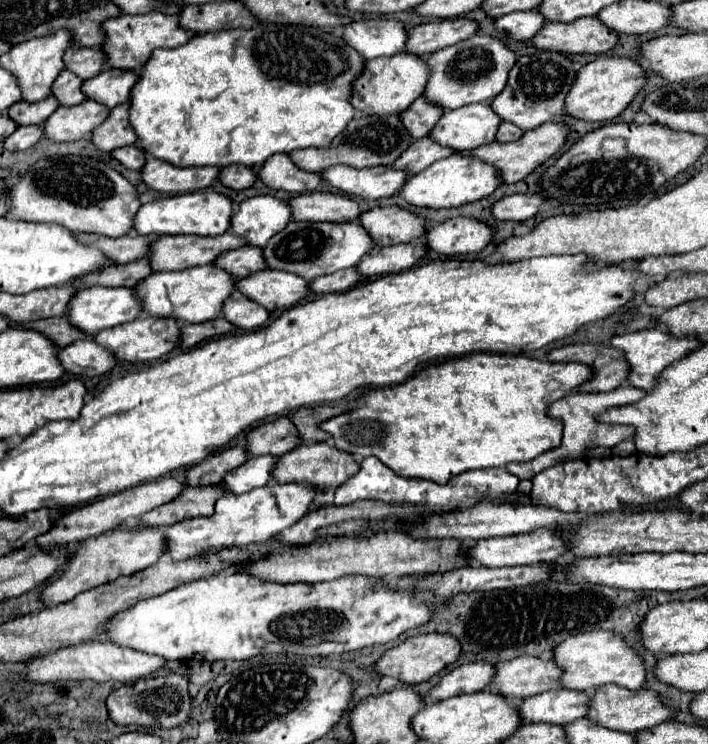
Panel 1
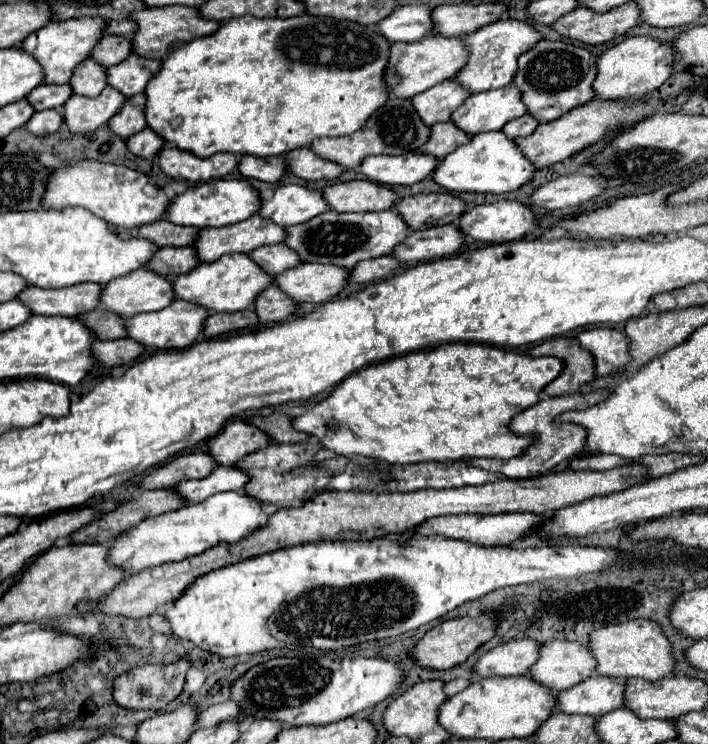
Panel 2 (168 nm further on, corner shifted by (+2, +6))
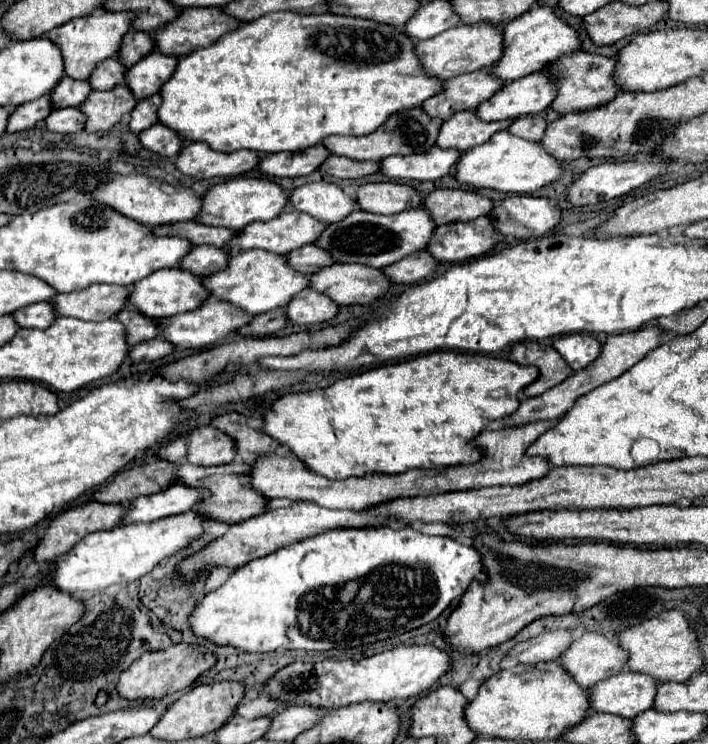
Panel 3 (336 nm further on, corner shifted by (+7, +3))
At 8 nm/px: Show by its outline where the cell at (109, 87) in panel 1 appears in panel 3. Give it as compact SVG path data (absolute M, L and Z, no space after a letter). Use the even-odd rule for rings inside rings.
M151 51L141 59L141 63L135 63L125 71L125 87L135 95L135 99L147 99L159 93L161 85L173 75L175 65L175 57Z

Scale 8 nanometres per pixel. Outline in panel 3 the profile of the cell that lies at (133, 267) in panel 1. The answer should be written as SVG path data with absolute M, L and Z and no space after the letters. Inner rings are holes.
M199 245L199 247L193 247L179 263L177 267L183 269L183 271L189 271L193 275L199 275L199 277L205 277L209 273L215 273L215 271L221 271L225 265L227 265L229 257L213 247L213 245Z

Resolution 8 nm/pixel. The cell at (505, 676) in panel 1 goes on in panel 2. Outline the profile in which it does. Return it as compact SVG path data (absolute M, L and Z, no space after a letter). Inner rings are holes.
M556 640L540 648L540 660L530 668L532 678L554 690L568 690L596 674L596 660L588 644Z

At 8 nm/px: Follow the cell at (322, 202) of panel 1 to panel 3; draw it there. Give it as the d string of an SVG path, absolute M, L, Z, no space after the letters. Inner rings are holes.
M365 183L357 189L355 203L361 211L395 215L405 209L421 207L421 197L415 189L401 183Z

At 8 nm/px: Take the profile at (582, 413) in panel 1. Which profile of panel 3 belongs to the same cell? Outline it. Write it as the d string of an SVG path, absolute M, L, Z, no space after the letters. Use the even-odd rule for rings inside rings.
M557 419L553 421L535 421L535 423L527 423L527 425L521 425L521 427L503 427L503 429L485 429L481 431L481 435L475 439L475 443L479 447L483 447L483 459L473 463L473 465L453 465L453 467L437 467L437 469L411 469L411 471L405 471L405 473L399 473L399 475L385 475L385 473L367 473L363 477L349 477L349 479L327 479L323 475L313 475L313 471L301 463L299 459L289 459L289 457L281 457L281 455L265 455L263 459L257 459L253 463L253 469L251 469L251 485L255 491L263 493L265 497L269 499L279 499L279 497L287 497L287 499L293 499L293 501L313 501L321 507L327 507L327 509L349 509L349 511L365 511L367 507L373 507L373 505L379 505L379 503L385 503L389 499L397 499L397 497L415 497L415 495L433 495L433 493L445 493L445 491L465 491L467 489L481 489L484 487L493 486L514 486L521 485L528 481L535 481L535 479L541 479L547 475L547 471L551 469L549 467L549 459L547 457L531 457L527 455L527 447L531 443L537 441L537 437L547 429L547 427L553 427L557 423Z

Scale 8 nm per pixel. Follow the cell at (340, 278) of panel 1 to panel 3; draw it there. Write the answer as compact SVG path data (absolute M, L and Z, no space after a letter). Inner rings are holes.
M419 251L417 255L407 255L405 259L391 263L389 267L383 267L381 271L391 283L413 285L433 275L435 267L437 267L437 261L429 253Z

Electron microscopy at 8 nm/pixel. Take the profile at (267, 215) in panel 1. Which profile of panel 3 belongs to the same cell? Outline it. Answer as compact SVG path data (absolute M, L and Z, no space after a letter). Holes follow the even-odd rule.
M321 181L293 189L289 195L289 209L307 213L323 223L333 223L355 211L357 205L337 185Z

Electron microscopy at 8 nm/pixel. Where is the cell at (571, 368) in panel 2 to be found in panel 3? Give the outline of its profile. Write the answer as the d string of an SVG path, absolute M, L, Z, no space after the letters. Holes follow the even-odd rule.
M517 343L511 349L511 361L519 365L535 365L539 369L537 381L525 387L527 397L537 397L547 389L553 389L557 383L565 381L573 375L573 369L565 363L565 359L551 347L541 343Z

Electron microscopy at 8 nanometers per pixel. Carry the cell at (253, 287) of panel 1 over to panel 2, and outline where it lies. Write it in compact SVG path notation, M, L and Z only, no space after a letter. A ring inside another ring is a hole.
M300 264L274 276L274 282L292 300L324 304L346 288L348 270L334 264Z

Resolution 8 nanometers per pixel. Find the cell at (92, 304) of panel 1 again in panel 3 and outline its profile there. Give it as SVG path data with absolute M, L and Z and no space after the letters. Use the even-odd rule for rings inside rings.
M161 269L155 271L153 275L141 279L139 283L133 285L133 289L129 291L127 301L145 317L149 319L159 319L159 317L171 317L175 313L185 313L189 309L199 307L205 301L207 293L201 285L201 277L189 273L189 271L181 271L181 269Z

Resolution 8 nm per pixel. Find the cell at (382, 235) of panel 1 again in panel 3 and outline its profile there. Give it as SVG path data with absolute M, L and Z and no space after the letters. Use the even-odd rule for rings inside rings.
M437 189L423 199L423 209L431 213L435 225L445 225L489 215L491 201L473 191Z

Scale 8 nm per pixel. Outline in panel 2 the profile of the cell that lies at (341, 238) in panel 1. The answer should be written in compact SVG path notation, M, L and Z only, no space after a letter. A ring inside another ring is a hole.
M394 210L384 212L324 212L304 224L288 228L286 246L294 248L302 262L336 264L344 268L354 268L362 260L378 258L390 254L398 244L410 236L408 224Z

